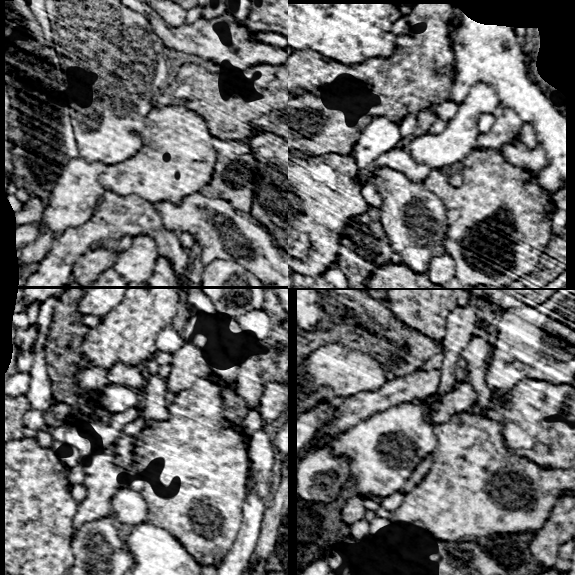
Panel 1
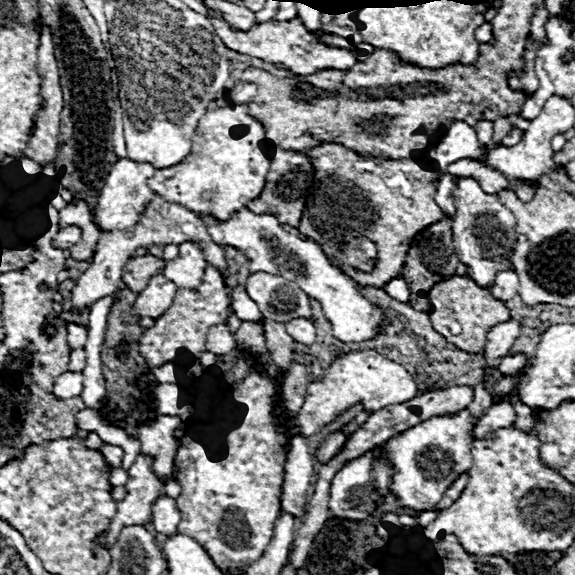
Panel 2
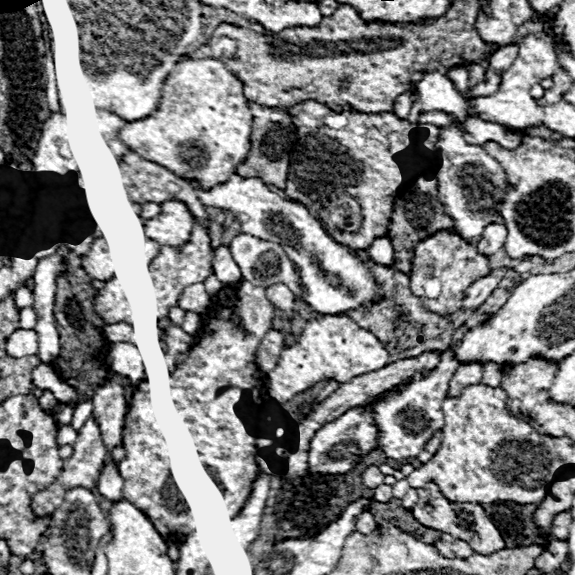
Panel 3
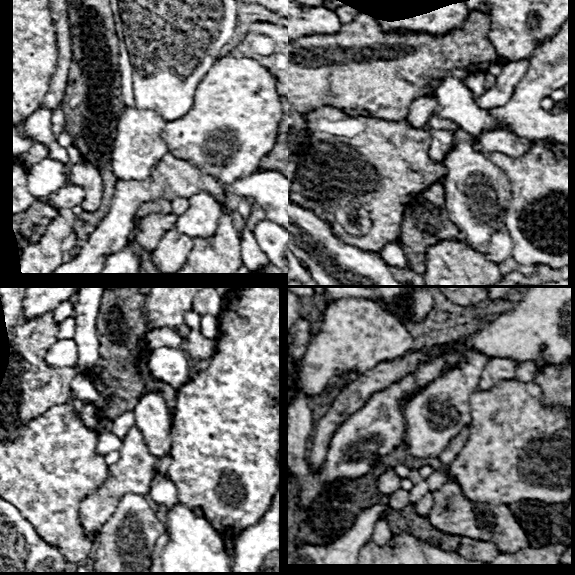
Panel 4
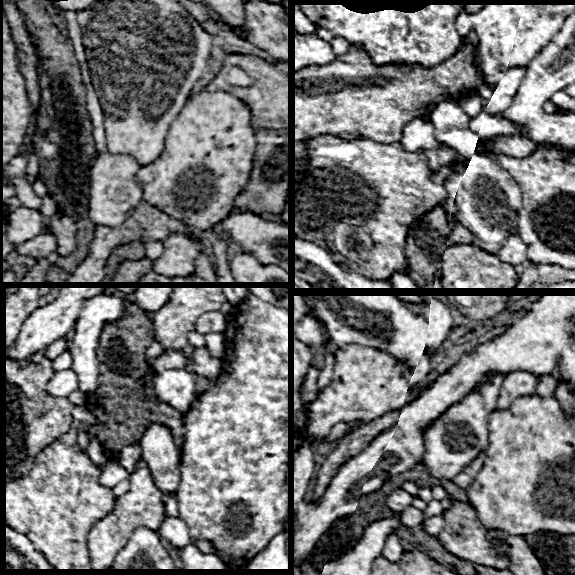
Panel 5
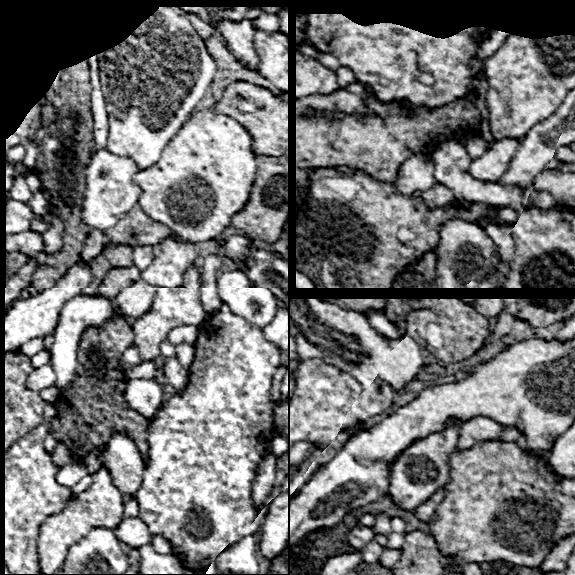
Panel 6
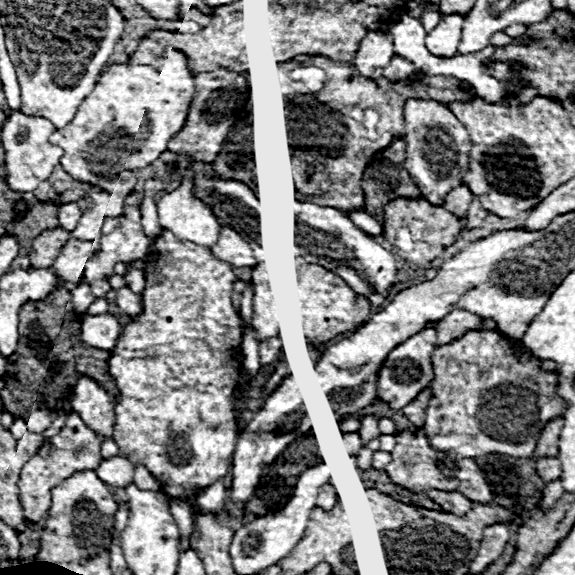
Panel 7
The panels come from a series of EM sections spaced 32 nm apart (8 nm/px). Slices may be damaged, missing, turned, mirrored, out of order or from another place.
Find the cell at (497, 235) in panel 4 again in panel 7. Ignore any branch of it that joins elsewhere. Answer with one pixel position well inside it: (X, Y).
(458, 201)

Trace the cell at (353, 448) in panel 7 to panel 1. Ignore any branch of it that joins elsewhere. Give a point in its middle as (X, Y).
(354, 509)

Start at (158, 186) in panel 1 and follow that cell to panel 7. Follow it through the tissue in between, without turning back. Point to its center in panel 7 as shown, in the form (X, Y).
(127, 125)

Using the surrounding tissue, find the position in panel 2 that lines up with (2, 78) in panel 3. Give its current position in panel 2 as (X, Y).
(69, 122)

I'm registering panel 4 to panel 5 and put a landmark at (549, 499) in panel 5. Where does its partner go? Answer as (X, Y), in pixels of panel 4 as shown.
(534, 470)

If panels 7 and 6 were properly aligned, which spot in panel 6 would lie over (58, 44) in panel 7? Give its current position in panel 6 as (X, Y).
(152, 85)

